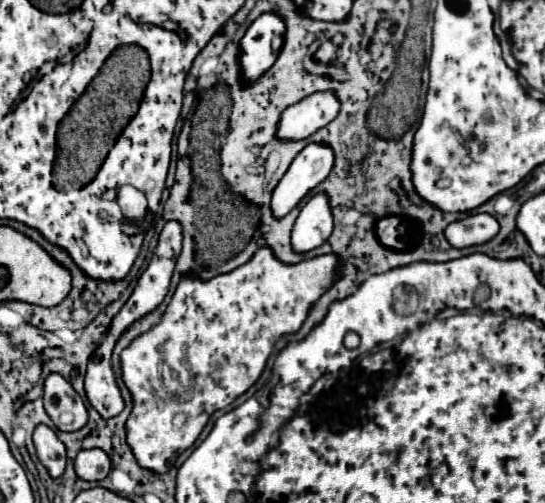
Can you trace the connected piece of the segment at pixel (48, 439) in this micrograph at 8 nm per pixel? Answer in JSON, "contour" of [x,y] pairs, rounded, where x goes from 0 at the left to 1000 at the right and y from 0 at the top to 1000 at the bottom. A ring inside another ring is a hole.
{"contour":[[[68,845],[68,853],[61,857],[61,881],[72,917],[90,932],[94,948],[112,948],[119,936],[119,889],[101,865],[101,857],[86,845]]]}

